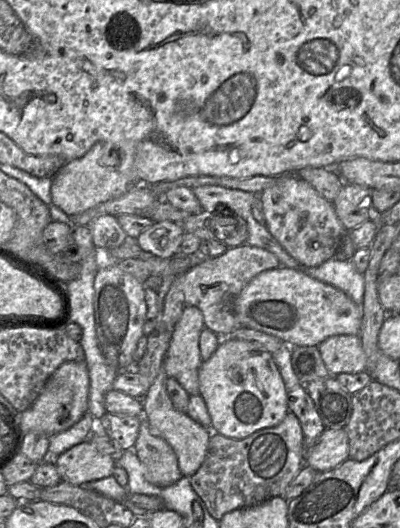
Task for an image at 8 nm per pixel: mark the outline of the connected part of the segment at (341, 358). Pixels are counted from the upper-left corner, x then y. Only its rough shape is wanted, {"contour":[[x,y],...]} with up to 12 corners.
{"contour":[[334,335],[319,344],[333,376],[366,371],[359,335]]}

